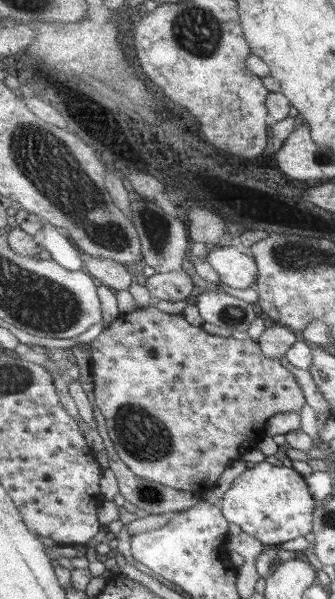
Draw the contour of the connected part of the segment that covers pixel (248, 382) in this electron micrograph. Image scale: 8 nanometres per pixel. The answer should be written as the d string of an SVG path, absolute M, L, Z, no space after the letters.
M154 306L137 307L129 314L122 313L111 325L91 342L92 358L91 372L94 379L94 393L96 406L104 413L110 438L115 444L119 458L127 464L131 472L143 480L161 483L175 490L191 492L195 495L205 495L218 486L222 474L237 461L245 456L247 449L254 447L261 441L266 423L269 418L287 412L299 412L305 405L305 395L295 381L291 371L287 371L278 359L269 359L262 350L258 340L251 338L237 340L231 337L223 338L207 333L200 326L190 325L181 314L169 314L159 311Z

